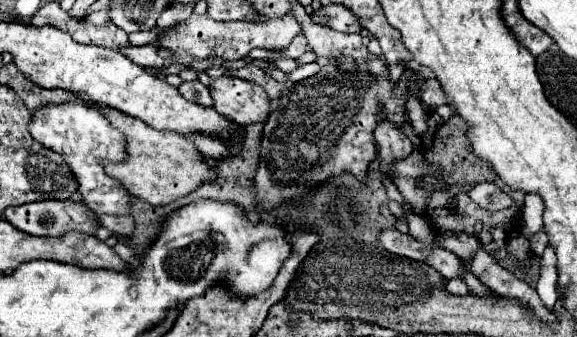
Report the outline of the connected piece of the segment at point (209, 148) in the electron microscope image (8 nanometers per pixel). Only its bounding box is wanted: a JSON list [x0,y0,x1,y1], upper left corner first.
[195,136,229,160]

